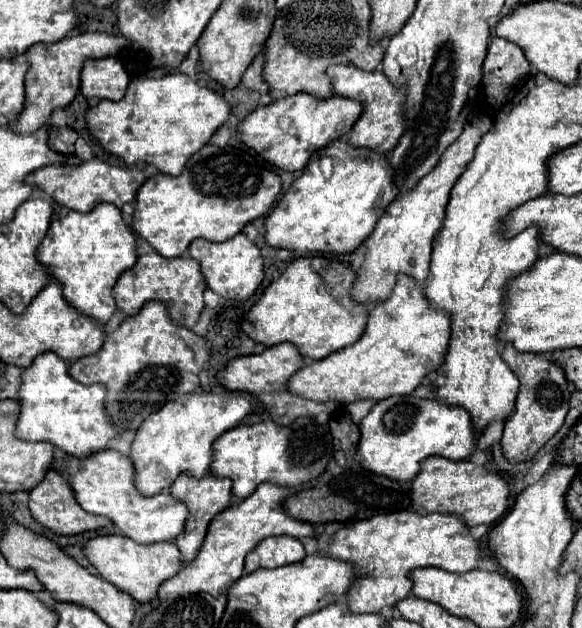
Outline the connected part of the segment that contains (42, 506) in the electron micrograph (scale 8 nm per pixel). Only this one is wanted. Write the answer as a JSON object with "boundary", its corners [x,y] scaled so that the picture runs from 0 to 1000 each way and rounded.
{"boundary":[[[82,748],[76,764],[52,780],[52,796],[48,796],[48,809],[58,822],[58,828],[72,838],[79,838],[82,844],[96,847],[96,850],[141,850],[141,847],[151,847],[151,844],[168,844],[182,834],[189,834],[186,825],[179,822],[162,822],[162,818],[148,818],[137,803],[131,799],[127,787],[124,787],[124,777],[120,771],[113,768],[113,761],[96,752],[96,748]]]}

